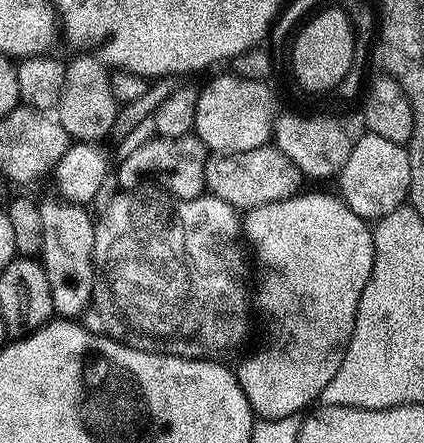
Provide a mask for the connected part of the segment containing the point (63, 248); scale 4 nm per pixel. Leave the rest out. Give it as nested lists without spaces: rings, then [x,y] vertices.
[[[54,197],[39,202],[43,233],[41,261],[45,276],[49,276],[55,314],[63,320],[75,320],[92,305],[95,293],[95,222],[82,205]]]

